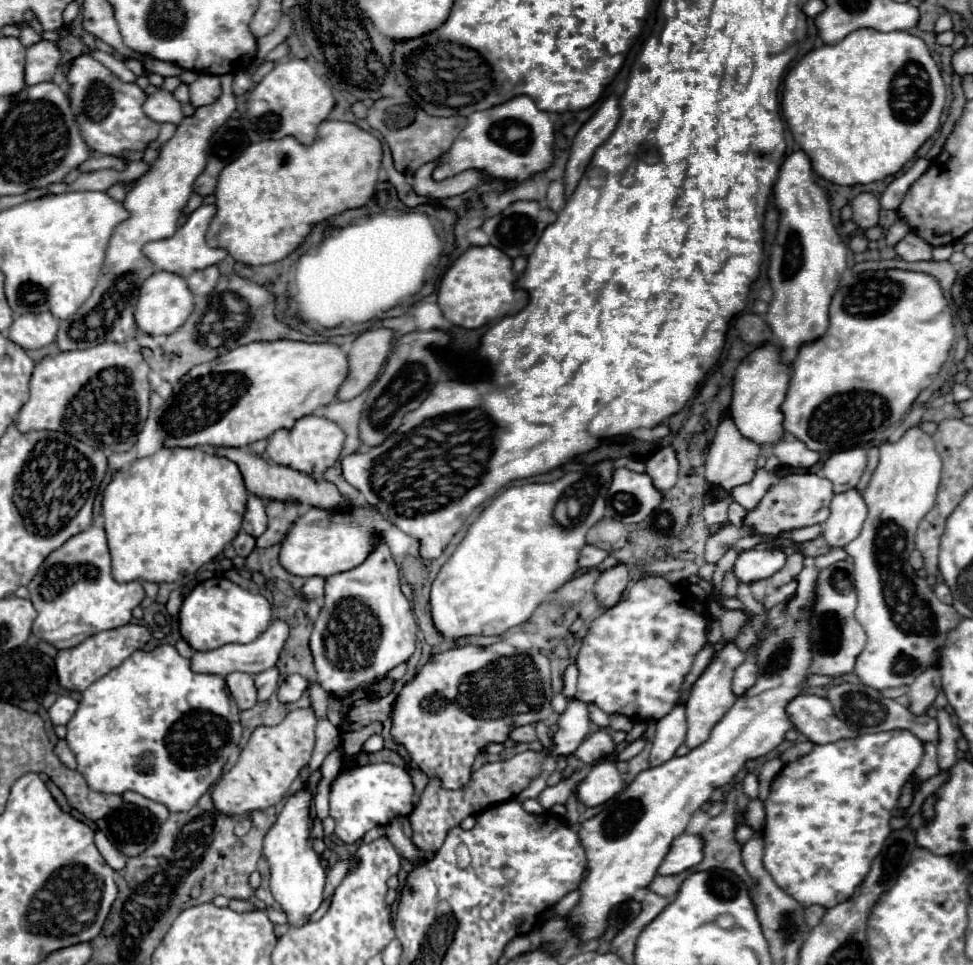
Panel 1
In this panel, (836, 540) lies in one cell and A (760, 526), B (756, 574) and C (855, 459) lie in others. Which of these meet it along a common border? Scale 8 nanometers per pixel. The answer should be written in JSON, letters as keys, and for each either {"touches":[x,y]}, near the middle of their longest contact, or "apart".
{"A":{"touches":[829,509]},"B":"apart","C":{"touches":[844,491]}}

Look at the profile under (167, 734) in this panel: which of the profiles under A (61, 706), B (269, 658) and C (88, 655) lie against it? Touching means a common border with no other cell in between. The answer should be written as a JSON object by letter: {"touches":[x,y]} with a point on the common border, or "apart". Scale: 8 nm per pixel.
{"A":{"touches":[74,712]},"B":{"touches":[204,672]},"C":{"touches":[109,671]}}

